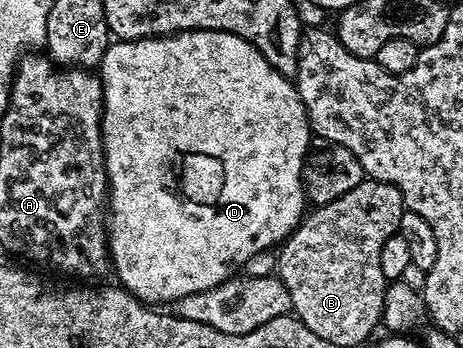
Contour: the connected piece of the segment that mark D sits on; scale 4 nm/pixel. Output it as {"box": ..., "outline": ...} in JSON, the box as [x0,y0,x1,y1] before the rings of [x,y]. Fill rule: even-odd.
{"box":[100,31,312,305],"outline":[[[180,31],[172,35],[155,35],[152,39],[124,39],[111,42],[102,55],[100,64],[100,78],[102,81],[102,151],[106,154],[106,177],[108,180],[108,259],[112,264],[112,271],[118,274],[117,282],[129,291],[139,303],[143,305],[162,305],[158,303],[177,304],[178,300],[188,297],[192,293],[211,291],[231,278],[235,273],[241,272],[252,257],[261,251],[269,251],[285,243],[293,231],[298,228],[304,218],[308,207],[306,189],[304,186],[304,168],[311,150],[312,132],[310,121],[306,117],[306,107],[298,95],[298,88],[287,76],[279,73],[263,55],[257,51],[254,44],[244,41],[227,31]]]}

